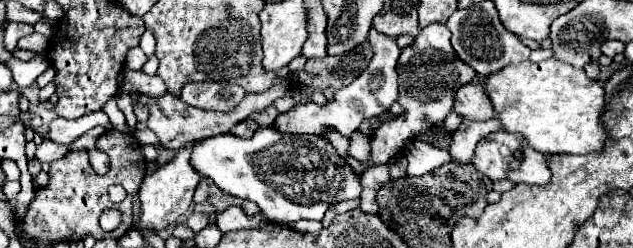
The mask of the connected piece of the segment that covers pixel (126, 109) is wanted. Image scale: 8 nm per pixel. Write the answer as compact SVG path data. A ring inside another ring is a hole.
M119 93L115 96L115 99L123 99L118 102L119 109L123 112L126 124L129 128L135 129L137 125L137 118L134 114L134 103L130 100L130 96L127 93Z

